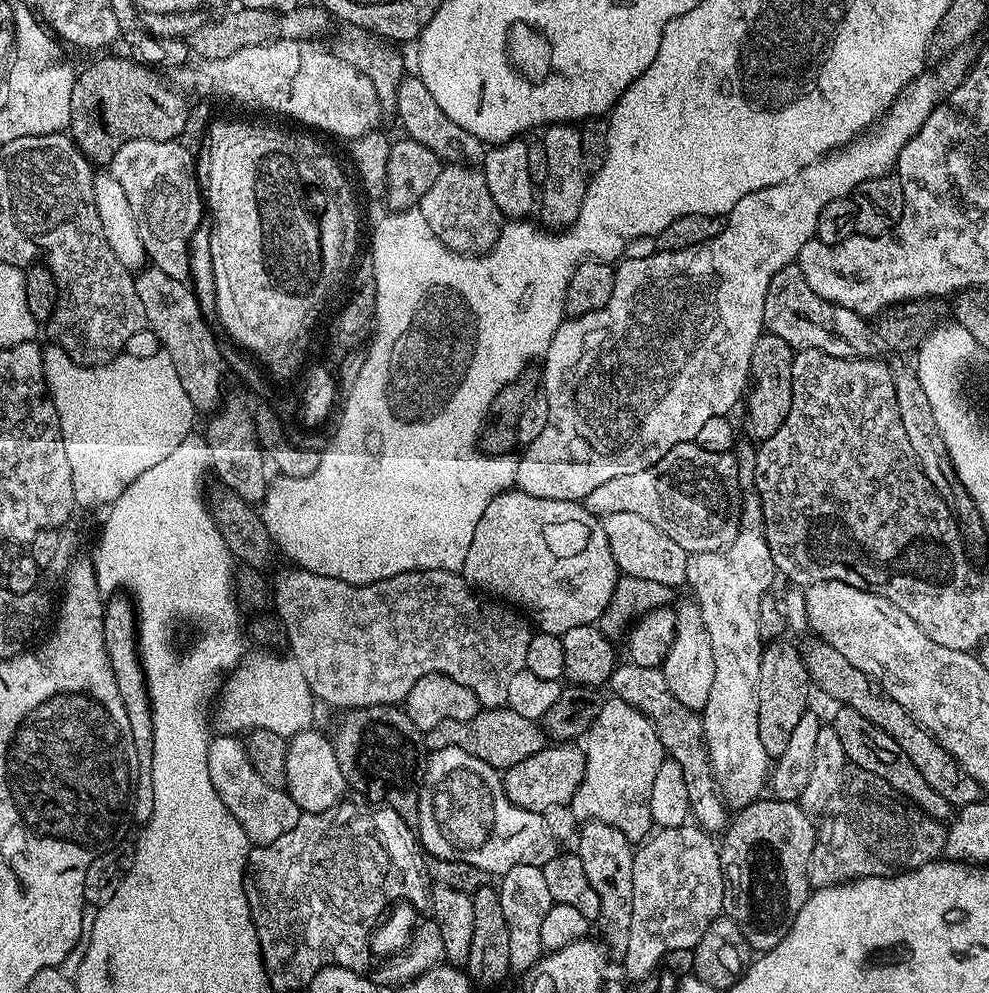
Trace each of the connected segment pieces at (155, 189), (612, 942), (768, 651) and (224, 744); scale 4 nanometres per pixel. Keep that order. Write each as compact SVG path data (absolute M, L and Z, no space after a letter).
M179 140L126 142L110 162L114 178L126 190L130 210L140 224L140 237L145 257L162 273L174 279L189 279L191 236L202 219L202 188L192 177L193 153L182 147Z
M589 820L579 829L575 837L574 854L582 858L582 866L586 869L586 879L594 886L594 894L598 894L598 910L600 919L598 927L599 939L605 949L616 958L623 958L626 946L630 943L630 917L634 914L634 844L614 826L606 822Z
M788 638L765 643L764 653L758 666L758 738L762 738L762 746L770 758L781 756L790 743L792 731L796 729L797 723L804 712L809 711L808 688L810 679L807 668L804 665L801 649L796 649L788 641Z
M213 735L208 746L208 765L210 782L214 782L218 798L222 798L222 802L226 802L226 810L238 818L242 830L246 830L253 845L269 844L282 838L282 834L294 830L302 815L300 808L289 798L284 788L270 786L270 782L266 782L266 778L254 770L245 741L239 735Z

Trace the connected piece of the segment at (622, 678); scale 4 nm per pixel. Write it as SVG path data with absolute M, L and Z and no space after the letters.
M631 662L617 663L616 669L612 671L611 688L611 695L615 699L634 706L639 712L646 714L646 718L652 720L667 759L682 766L690 816L696 827L709 834L723 833L730 823L730 809L724 802L724 796L714 778L714 770L710 766L701 713L695 708L682 706L682 702L678 702L678 698L670 694L670 686L666 686L666 678L660 668L638 666Z

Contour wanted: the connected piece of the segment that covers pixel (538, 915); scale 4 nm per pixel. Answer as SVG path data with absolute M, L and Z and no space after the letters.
M514 866L499 877L498 891L502 902L502 914L510 929L510 966L512 972L523 974L545 955L542 946L542 918L553 904L550 889L546 886L543 868L538 866Z

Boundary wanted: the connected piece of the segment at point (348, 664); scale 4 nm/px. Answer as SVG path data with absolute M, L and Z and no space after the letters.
M299 566L287 567L277 574L276 580L274 576L271 581L274 612L275 615L279 616L280 621L288 627L287 647L290 649L290 654L298 662L298 666L302 666L306 686L310 686L313 697L319 703L321 700L324 704L333 704L336 708L342 708L340 710L373 708L379 704L396 706L407 698L414 686L414 682L418 682L418 678L426 678L426 674L440 672L444 676L454 678L454 682L458 682L470 689L478 698L481 709L502 708L508 703L510 681L514 678L514 674L525 671L526 650L530 647L534 635L533 625L519 611L513 610L503 603L493 602L488 598L480 598L484 600L476 601L477 593L464 581L463 575L447 572L439 568L438 570L418 570L417 572L394 574L394 578L386 578L373 584L347 584L338 578L319 576L313 572L307 572L306 569Z

